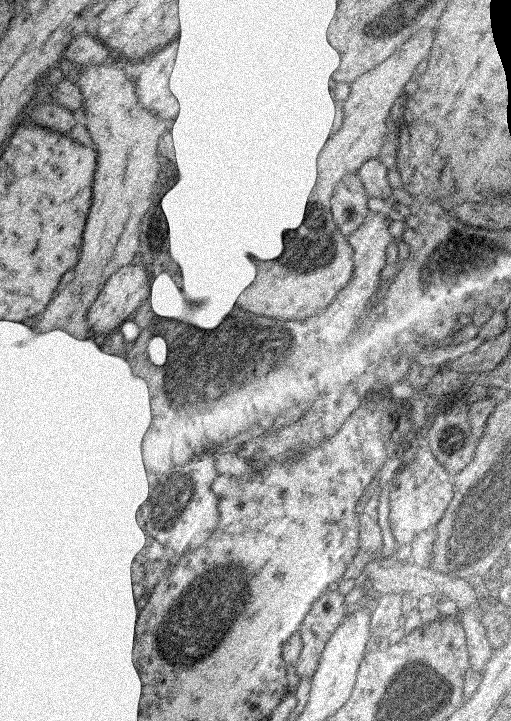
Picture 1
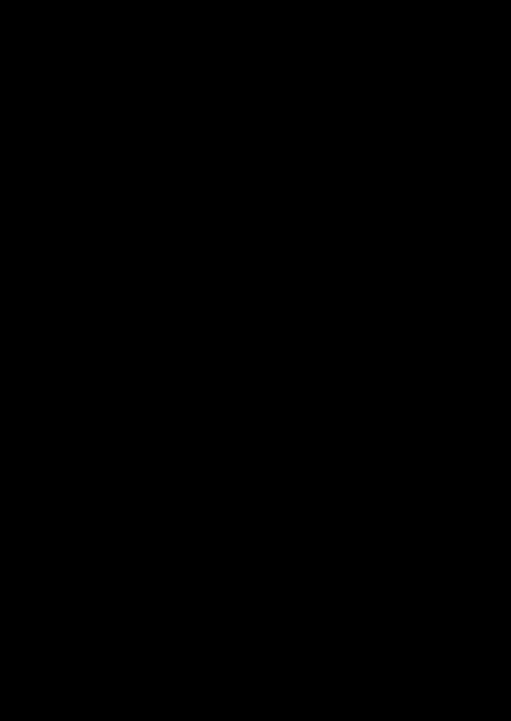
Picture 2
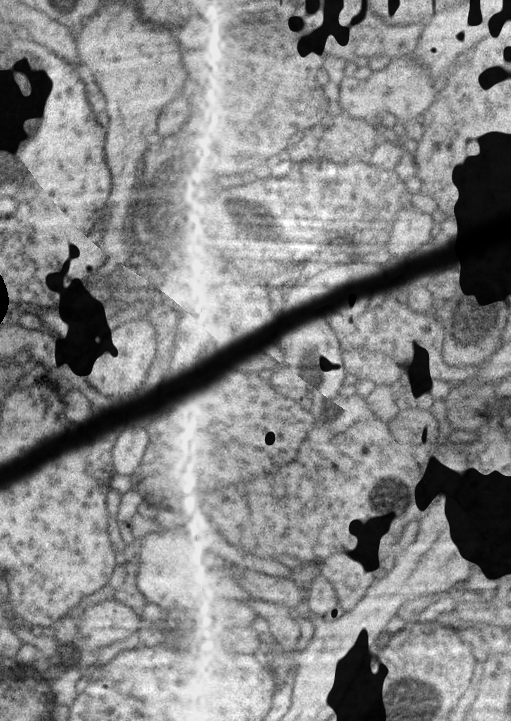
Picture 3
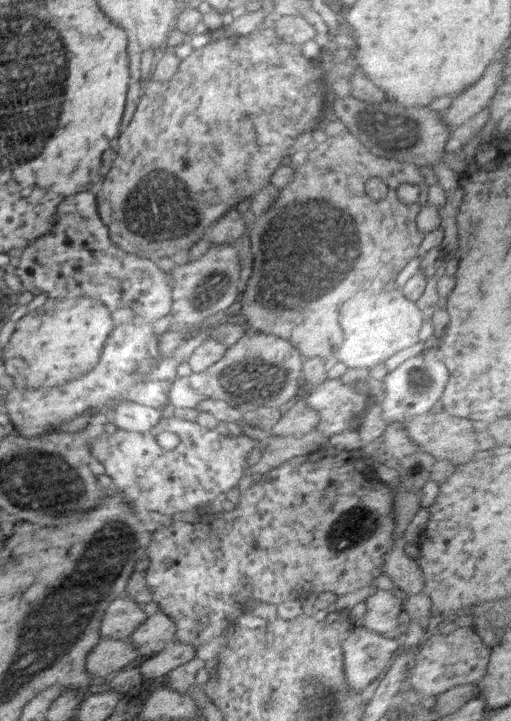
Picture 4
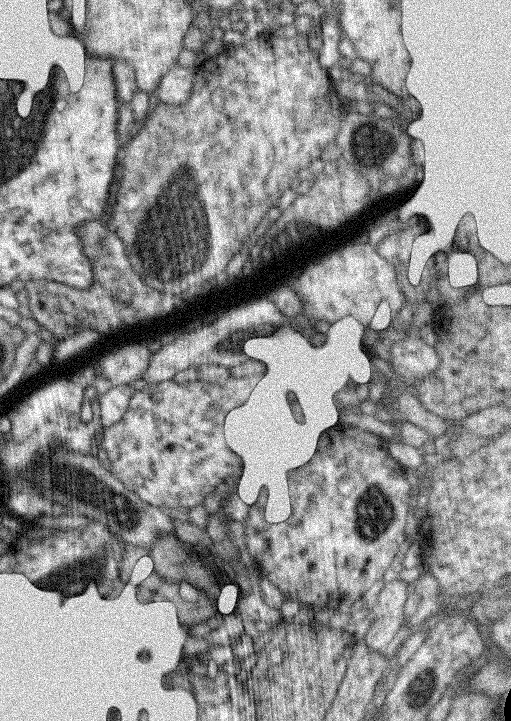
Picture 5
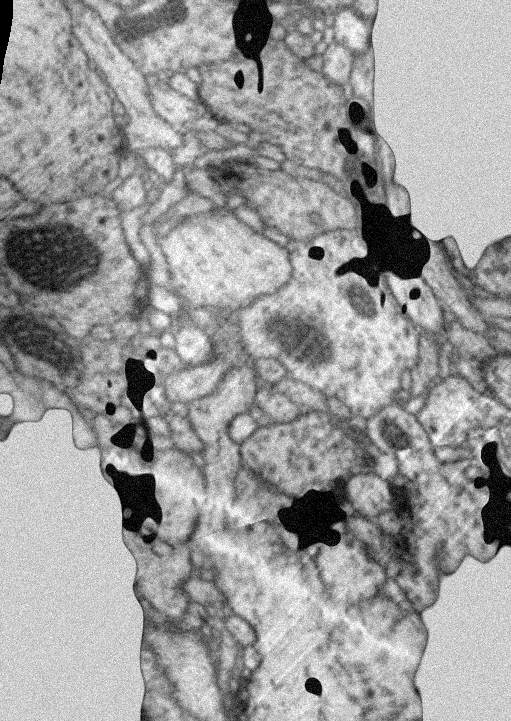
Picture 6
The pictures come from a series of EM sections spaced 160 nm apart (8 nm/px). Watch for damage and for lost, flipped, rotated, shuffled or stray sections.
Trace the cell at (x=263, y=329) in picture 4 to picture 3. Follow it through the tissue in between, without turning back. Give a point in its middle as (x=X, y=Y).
(x=329, y=204)

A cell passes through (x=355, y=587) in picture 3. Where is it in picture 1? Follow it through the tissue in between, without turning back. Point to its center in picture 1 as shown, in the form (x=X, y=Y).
(x=333, y=681)

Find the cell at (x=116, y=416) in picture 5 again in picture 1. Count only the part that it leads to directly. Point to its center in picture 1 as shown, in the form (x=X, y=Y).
(x=175, y=502)

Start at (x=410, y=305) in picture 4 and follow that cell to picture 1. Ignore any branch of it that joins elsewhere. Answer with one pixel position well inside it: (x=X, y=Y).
(x=308, y=259)

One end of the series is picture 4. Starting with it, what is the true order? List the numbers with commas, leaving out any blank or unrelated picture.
4, 5, 3, 6, 1

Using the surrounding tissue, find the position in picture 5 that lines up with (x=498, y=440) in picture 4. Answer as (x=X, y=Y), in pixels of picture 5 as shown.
(x=482, y=444)

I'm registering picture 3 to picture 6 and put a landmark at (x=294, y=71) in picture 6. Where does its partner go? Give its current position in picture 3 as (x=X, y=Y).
(x=246, y=61)

